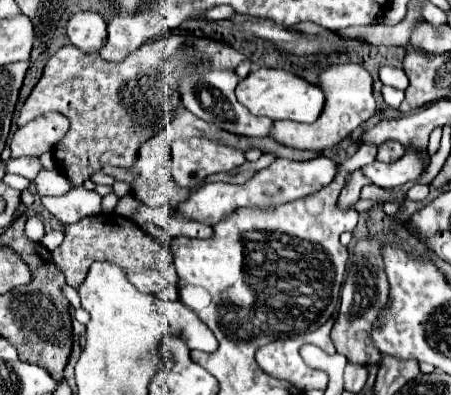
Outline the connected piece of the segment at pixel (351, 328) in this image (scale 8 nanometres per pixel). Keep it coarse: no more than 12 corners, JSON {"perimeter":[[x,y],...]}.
{"perimeter":[[357,239],[331,329],[337,353],[377,365],[371,323],[387,305],[379,245]]}

